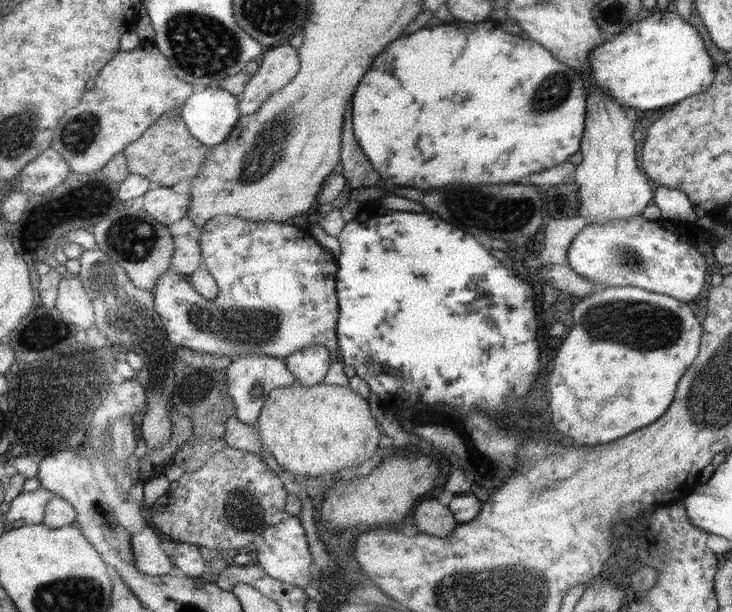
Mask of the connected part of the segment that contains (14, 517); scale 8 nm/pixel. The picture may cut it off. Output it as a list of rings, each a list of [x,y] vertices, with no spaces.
[[[42,486],[35,492],[23,492],[8,504],[4,519],[11,522],[22,520],[24,525],[41,524],[52,496],[54,494]]]

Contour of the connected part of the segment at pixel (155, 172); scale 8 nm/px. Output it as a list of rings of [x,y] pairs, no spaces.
[[[170,109],[153,126],[146,130],[142,138],[130,144],[123,152],[131,174],[139,174],[152,182],[154,187],[172,187],[184,178],[194,178],[202,168],[210,147],[189,132],[182,119],[180,109]]]

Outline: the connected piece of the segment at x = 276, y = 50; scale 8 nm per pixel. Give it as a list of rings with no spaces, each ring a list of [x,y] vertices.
[[[287,45],[273,46],[262,58],[262,65],[239,96],[241,116],[260,110],[270,95],[288,85],[301,70],[298,50]]]

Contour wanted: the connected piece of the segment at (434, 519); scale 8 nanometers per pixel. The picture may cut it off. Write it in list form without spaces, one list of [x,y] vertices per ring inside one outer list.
[[[434,499],[424,500],[422,504],[418,504],[414,512],[414,522],[420,531],[442,538],[450,536],[459,524],[449,508]]]

